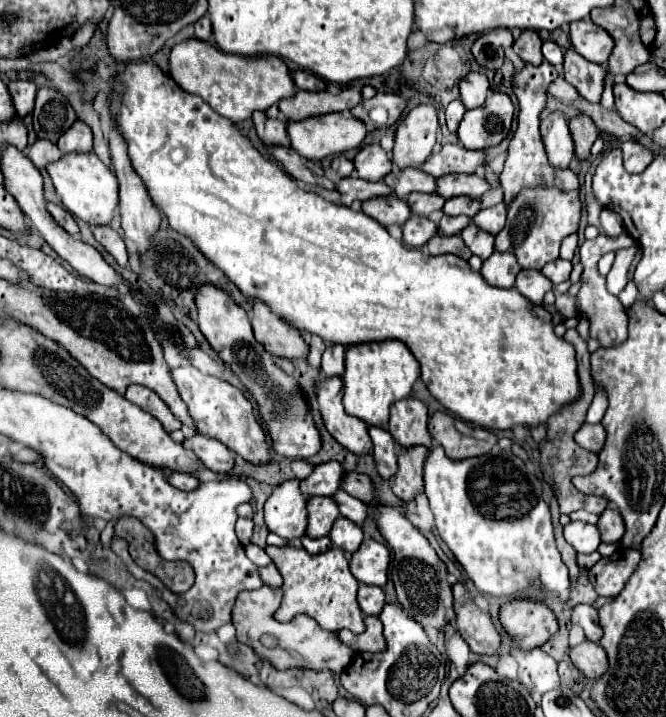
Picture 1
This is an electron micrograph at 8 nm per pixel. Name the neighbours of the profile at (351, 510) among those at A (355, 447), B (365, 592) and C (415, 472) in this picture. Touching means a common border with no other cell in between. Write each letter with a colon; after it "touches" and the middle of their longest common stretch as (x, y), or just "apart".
A: apart
B: apart
C: apart

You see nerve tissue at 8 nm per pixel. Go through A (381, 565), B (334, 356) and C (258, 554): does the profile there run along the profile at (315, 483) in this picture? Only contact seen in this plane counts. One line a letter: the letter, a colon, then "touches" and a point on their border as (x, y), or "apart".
A: apart
B: apart
C: apart

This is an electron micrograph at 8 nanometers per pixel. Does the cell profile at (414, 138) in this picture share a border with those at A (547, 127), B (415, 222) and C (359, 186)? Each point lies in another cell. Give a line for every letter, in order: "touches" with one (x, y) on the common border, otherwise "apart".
A: apart
B: apart
C: apart

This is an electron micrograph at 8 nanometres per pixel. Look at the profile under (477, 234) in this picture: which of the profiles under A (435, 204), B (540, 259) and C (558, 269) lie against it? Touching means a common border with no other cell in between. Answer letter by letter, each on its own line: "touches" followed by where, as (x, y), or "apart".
A: apart
B: touches (493, 243)
C: apart

